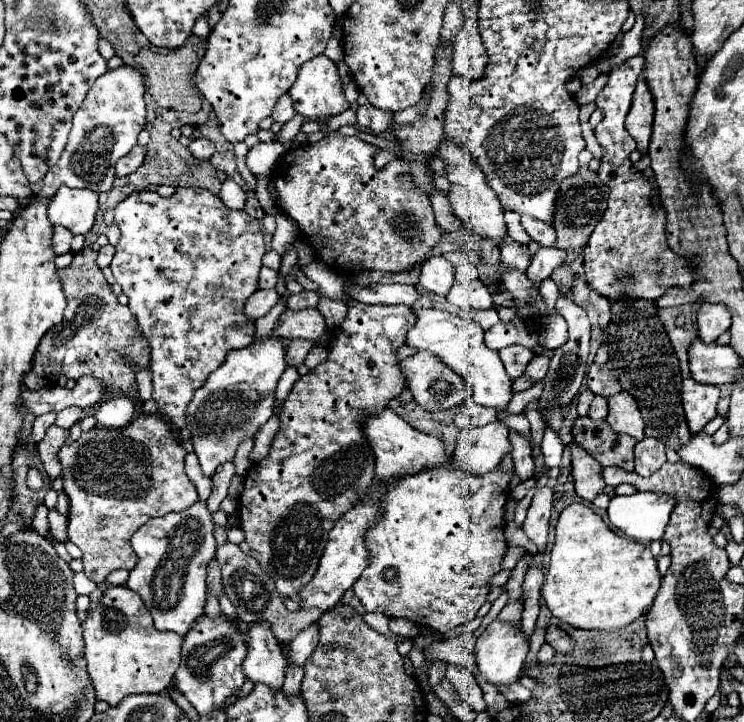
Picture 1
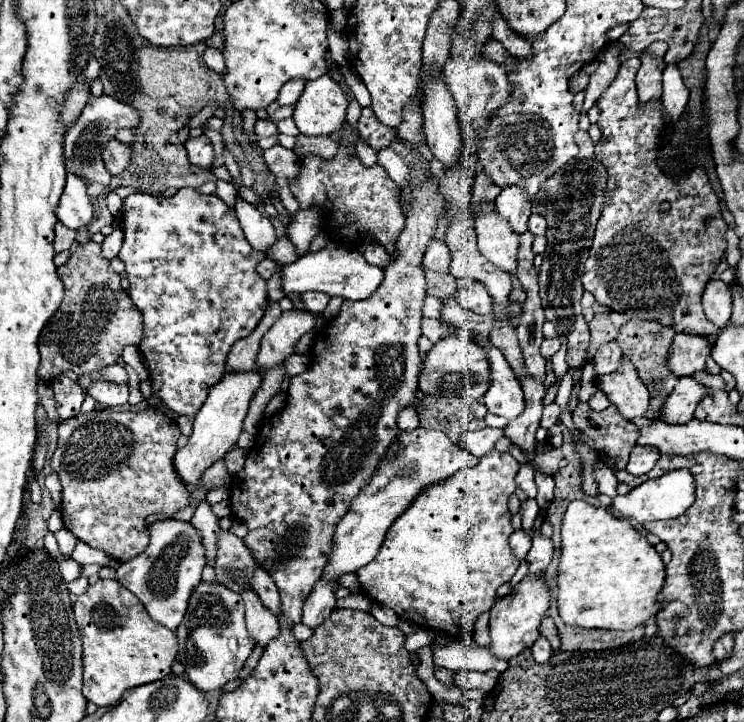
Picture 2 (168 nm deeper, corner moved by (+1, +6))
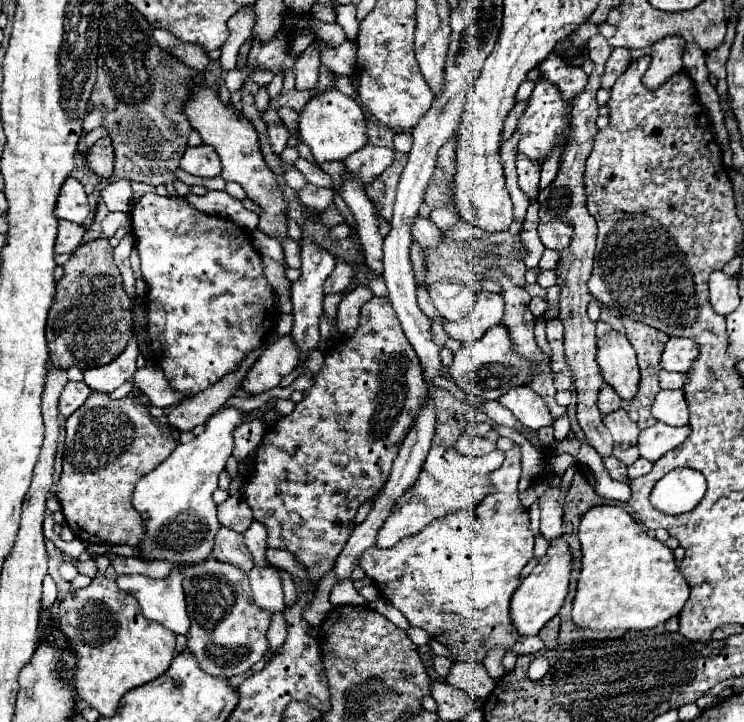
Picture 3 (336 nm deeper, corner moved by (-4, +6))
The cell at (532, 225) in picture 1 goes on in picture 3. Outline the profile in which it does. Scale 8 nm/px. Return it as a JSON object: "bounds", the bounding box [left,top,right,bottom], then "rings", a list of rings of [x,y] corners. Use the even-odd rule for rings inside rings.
{"bounds":[539,221,573,251],"rings":[[[549,221],[539,223],[539,237],[547,249],[553,251],[565,251],[573,237],[573,227],[567,221]]]}

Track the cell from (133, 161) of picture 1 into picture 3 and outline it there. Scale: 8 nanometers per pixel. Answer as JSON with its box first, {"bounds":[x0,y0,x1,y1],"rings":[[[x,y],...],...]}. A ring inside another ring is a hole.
{"bounds":[87,137,113,177],"rings":[[[101,137],[87,153],[87,167],[97,177],[109,177],[113,173],[113,147],[109,137]]]}

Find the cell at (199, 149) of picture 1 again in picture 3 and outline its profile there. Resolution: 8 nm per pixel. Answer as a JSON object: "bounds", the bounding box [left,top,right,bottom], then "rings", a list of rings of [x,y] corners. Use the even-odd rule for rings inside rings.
{"bounds":[179,145,221,177],"rings":[[[209,145],[189,147],[179,163],[179,167],[191,175],[199,177],[217,177],[221,175],[221,161],[215,151],[211,151]]]}

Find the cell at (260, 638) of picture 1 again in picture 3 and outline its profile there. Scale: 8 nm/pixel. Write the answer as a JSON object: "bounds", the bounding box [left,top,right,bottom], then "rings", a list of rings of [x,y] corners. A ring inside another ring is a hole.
{"bounds":[249,565,285,613],"rings":[[[273,565],[253,567],[249,571],[249,579],[253,589],[253,599],[261,609],[267,609],[271,613],[285,609],[283,585],[281,585],[281,575],[277,567]]]}

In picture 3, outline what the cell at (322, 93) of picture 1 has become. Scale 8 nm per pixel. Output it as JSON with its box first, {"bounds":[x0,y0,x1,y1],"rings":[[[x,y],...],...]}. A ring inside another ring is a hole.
{"bounds":[299,89,367,165],"rings":[[[329,89],[313,97],[303,107],[303,111],[299,113],[299,129],[303,141],[311,147],[311,153],[319,165],[325,161],[343,161],[347,155],[367,145],[367,127],[361,107],[357,105],[357,101],[337,89]]]}

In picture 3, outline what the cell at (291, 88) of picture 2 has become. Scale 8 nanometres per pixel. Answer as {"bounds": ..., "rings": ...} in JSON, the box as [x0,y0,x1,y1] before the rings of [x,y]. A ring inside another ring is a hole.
{"bounds":[295,43,321,89],"rings":[[[311,43],[301,55],[299,59],[295,61],[295,87],[297,89],[313,89],[315,83],[317,83],[317,75],[319,75],[319,65],[321,65],[321,59],[319,59],[319,45]]]}

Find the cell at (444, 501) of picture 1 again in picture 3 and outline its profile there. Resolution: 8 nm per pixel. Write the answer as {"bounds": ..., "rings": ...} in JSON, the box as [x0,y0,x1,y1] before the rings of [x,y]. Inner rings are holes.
{"bounds":[359,445,533,661],"rings":[[[513,445],[505,453],[505,463],[491,473],[491,483],[495,493],[487,495],[473,511],[461,511],[433,521],[423,531],[401,539],[397,545],[381,549],[369,547],[363,551],[359,565],[371,577],[379,593],[395,605],[409,625],[421,627],[447,647],[453,661],[483,661],[493,647],[511,649],[517,643],[515,627],[511,627],[509,603],[513,591],[521,585],[519,577],[527,561],[533,557],[533,533],[529,529],[529,513],[519,501],[519,483],[521,475],[521,449]]]}

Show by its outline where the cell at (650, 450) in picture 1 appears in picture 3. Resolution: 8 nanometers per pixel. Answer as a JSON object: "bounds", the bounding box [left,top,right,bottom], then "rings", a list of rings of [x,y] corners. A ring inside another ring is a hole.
{"bounds":[629,457,653,479],"rings":[[[639,457],[639,459],[629,467],[629,479],[635,479],[635,477],[641,477],[641,475],[647,475],[647,473],[651,471],[651,467],[653,467],[651,461]]]}

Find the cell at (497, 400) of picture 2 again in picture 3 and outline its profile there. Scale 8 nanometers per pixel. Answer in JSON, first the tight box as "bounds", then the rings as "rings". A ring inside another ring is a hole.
{"bounds":[499,387,553,431],"rings":[[[517,387],[511,389],[507,395],[503,395],[499,399],[501,405],[505,405],[507,409],[511,409],[511,413],[529,429],[539,431],[541,427],[549,427],[553,425],[553,417],[549,407],[545,405],[545,401],[535,395],[535,391],[531,387]]]}

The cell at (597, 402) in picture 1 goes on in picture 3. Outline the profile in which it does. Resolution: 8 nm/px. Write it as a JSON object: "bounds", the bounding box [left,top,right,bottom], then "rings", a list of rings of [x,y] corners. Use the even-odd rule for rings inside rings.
{"bounds":[597,385,621,415],"rings":[[[603,385],[603,389],[599,391],[599,401],[597,401],[597,405],[599,405],[599,411],[601,411],[603,415],[607,415],[607,413],[619,409],[621,399],[619,399],[619,395],[617,395],[609,385]]]}

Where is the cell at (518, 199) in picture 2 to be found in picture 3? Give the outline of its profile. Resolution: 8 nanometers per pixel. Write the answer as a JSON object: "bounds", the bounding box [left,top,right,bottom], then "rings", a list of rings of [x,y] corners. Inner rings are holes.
{"bounds":[515,155,541,199],"rings":[[[517,155],[515,165],[517,165],[517,173],[519,173],[519,187],[523,189],[523,193],[529,199],[533,199],[537,195],[541,167],[537,163],[531,163],[531,159],[527,159],[525,155]]]}

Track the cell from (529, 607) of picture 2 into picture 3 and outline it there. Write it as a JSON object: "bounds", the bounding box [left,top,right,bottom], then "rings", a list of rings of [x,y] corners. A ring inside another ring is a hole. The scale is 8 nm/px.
{"bounds":[511,537,573,635],"rings":[[[563,537],[553,539],[547,553],[539,559],[537,567],[523,579],[521,587],[515,591],[511,599],[511,619],[519,635],[537,635],[541,627],[553,619],[559,609],[565,603],[565,597],[569,593],[571,583],[571,571],[573,571],[573,553]]]}

